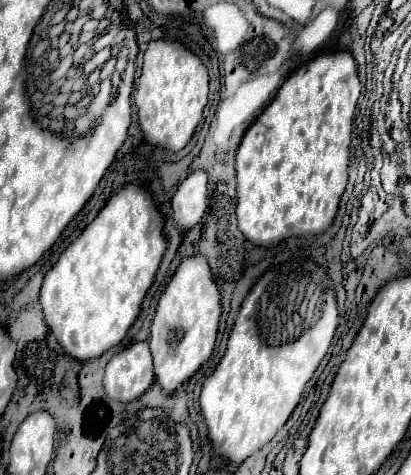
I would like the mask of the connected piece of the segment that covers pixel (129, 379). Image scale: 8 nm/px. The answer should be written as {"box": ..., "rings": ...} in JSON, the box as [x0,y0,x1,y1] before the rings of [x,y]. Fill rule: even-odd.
{"box":[104,342,154,402],"rings":[[[136,342],[114,354],[106,364],[104,390],[118,402],[140,398],[154,382],[152,356],[148,342]]]}

